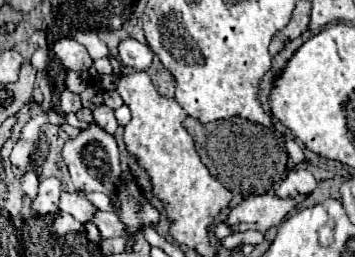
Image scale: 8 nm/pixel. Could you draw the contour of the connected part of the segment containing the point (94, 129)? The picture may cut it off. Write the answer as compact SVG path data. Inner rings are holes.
M92 122L88 128L80 130L80 134L72 140L68 140L62 148L62 160L68 166L70 180L78 190L84 192L104 192L108 196L114 196L114 192L120 186L120 158L118 158L118 146L112 134L102 130L96 122Z

